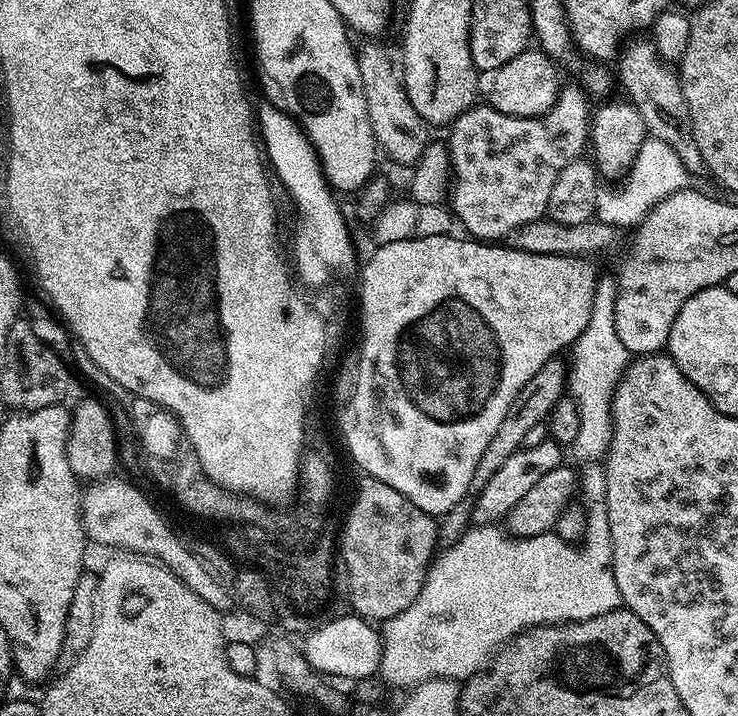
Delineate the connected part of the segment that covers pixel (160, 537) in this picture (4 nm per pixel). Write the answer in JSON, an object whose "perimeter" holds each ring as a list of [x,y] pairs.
{"perimeter":[[[109,478],[89,483],[80,497],[80,517],[84,523],[84,535],[89,541],[101,544],[108,550],[119,550],[124,554],[135,554],[151,558],[169,568],[202,602],[224,614],[234,596],[229,585],[220,580],[176,537],[176,532],[160,517],[160,512],[135,488],[124,480]]]}

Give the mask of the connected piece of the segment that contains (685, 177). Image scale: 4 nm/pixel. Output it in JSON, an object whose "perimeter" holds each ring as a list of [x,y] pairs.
{"perimeter":[[[649,138],[638,150],[634,162],[628,167],[626,175],[619,181],[618,186],[604,186],[608,188],[601,187],[597,191],[595,219],[613,224],[621,230],[635,229],[636,225],[644,221],[645,214],[654,206],[658,206],[658,202],[662,202],[665,196],[687,188],[689,184],[690,174],[686,166],[682,166],[682,158],[678,158],[678,154],[674,154],[674,150],[666,146],[666,142]]]}

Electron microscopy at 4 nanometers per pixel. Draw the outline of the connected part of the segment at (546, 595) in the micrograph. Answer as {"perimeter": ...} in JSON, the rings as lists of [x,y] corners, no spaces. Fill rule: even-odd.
{"perimeter":[[[588,462],[583,468],[578,476],[578,484],[582,496],[583,492],[585,496],[588,528],[578,546],[573,546],[552,532],[519,537],[509,534],[500,526],[472,526],[463,536],[447,545],[448,560],[440,555],[432,560],[418,598],[414,598],[414,602],[410,602],[402,614],[383,621],[379,629],[381,660],[378,672],[389,685],[397,684],[403,690],[408,690],[424,680],[463,682],[475,676],[491,661],[494,648],[488,644],[503,646],[521,632],[538,628],[541,624],[589,620],[621,607],[620,591],[614,582],[612,569],[612,539],[606,506],[604,466],[600,462]],[[464,616],[476,616],[472,620],[476,636],[472,632],[464,632]]]}

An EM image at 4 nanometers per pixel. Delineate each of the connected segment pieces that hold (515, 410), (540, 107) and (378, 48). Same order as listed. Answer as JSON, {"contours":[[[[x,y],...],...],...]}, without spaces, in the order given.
{"contours":[[[[560,358],[546,361],[542,370],[538,370],[538,374],[534,374],[534,378],[530,378],[530,382],[526,382],[526,386],[522,386],[518,398],[514,398],[514,402],[510,402],[510,410],[506,410],[506,418],[502,418],[502,423],[498,425],[494,438],[490,438],[490,446],[486,446],[486,450],[483,451],[482,458],[479,459],[478,466],[474,470],[473,489],[478,490],[482,486],[486,486],[486,482],[490,482],[490,478],[494,478],[494,470],[498,470],[498,466],[502,466],[502,462],[506,462],[506,458],[510,458],[510,454],[514,454],[521,448],[520,443],[522,438],[526,438],[526,433],[533,426],[544,424],[547,421],[550,410],[566,392],[568,369],[565,361],[562,361],[563,359]]],[[[525,50],[510,58],[510,62],[502,62],[502,66],[483,73],[478,80],[478,92],[483,103],[489,108],[507,116],[518,118],[541,116],[552,109],[562,87],[556,68],[557,61],[552,60],[541,50]]],[[[364,42],[364,45],[356,48],[358,74],[362,74],[362,94],[366,94],[366,110],[372,133],[383,155],[385,152],[390,159],[412,166],[420,159],[424,147],[430,143],[430,128],[420,117],[418,110],[410,106],[410,98],[404,89],[404,81],[397,65],[396,68],[392,65],[383,46],[376,43],[380,42]]]]}

